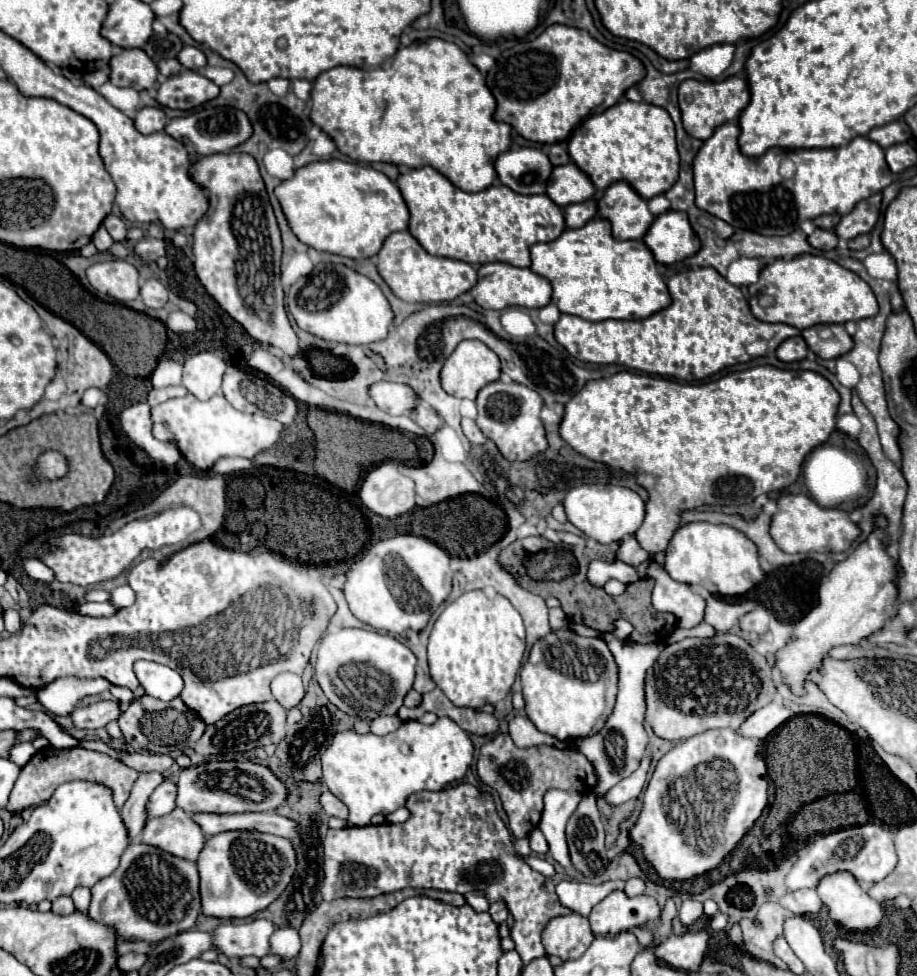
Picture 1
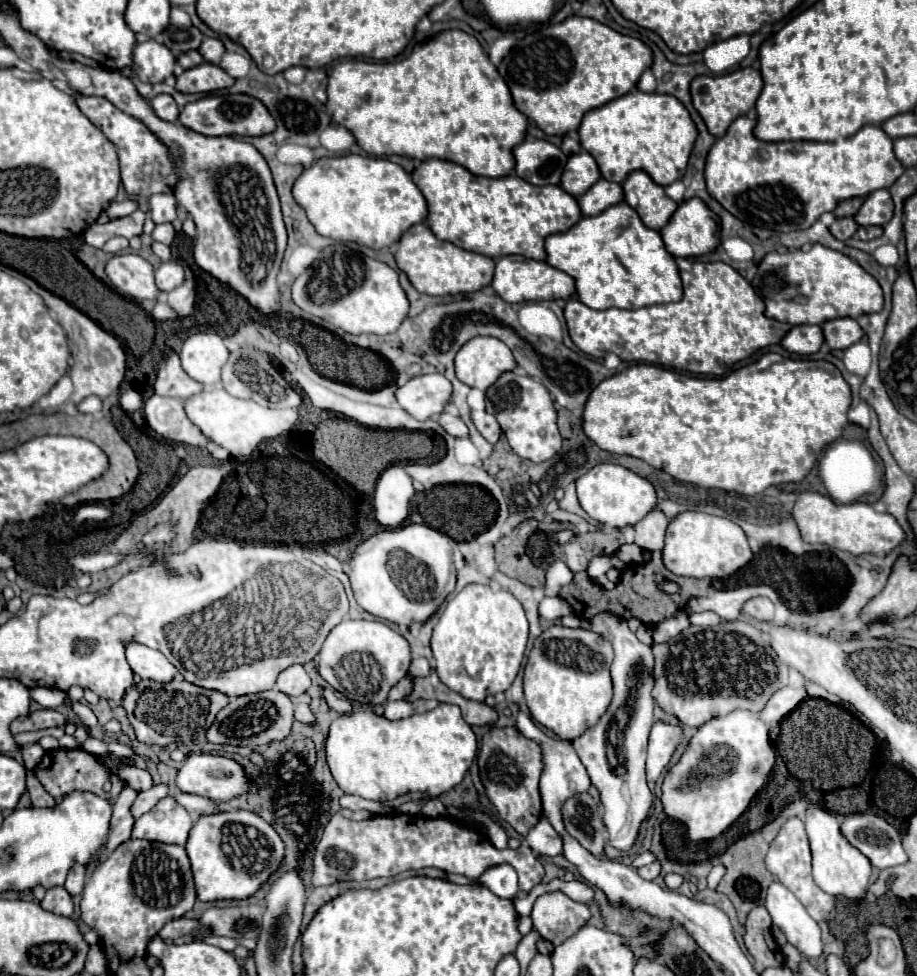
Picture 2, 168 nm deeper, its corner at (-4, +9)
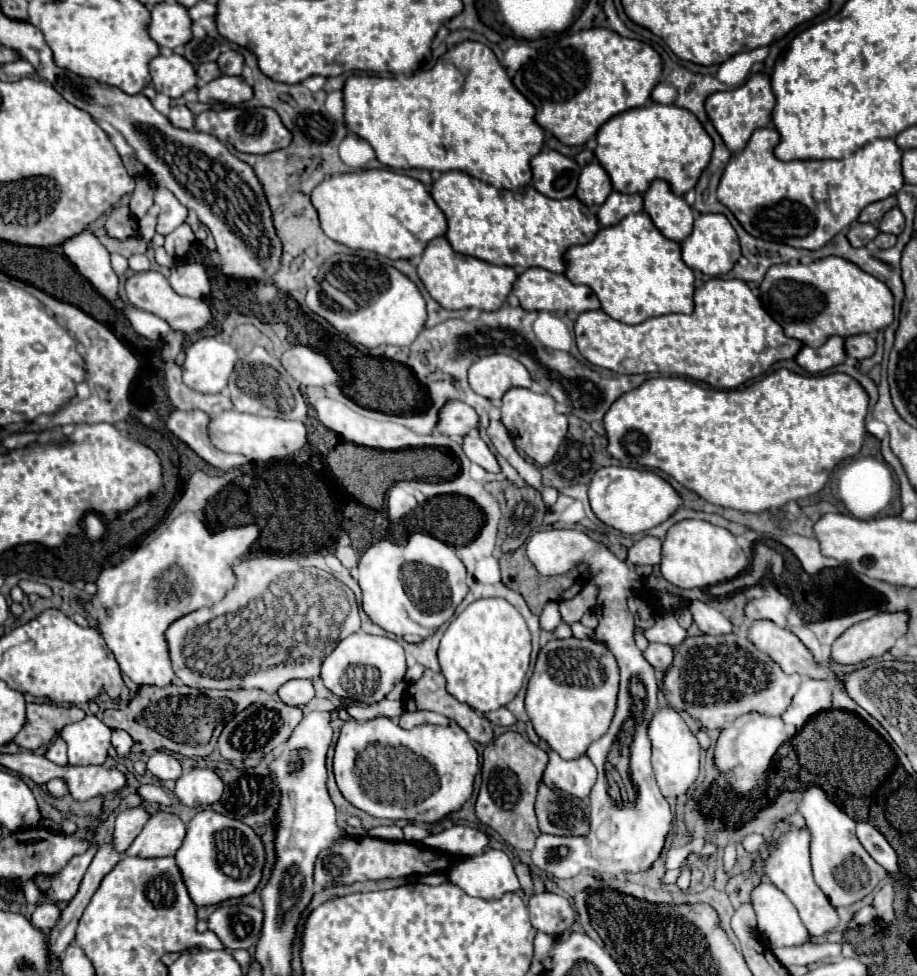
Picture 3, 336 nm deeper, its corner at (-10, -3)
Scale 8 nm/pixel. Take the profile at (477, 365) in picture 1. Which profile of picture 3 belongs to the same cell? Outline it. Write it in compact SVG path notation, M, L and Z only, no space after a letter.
M486 355L472 363L468 371L468 383L474 393L500 401L510 387L530 387L532 379L526 367L508 355Z

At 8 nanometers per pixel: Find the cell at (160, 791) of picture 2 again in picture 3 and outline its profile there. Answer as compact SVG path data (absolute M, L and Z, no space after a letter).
M142 805L122 811L116 817L116 829L114 829L114 837L112 837L112 839L116 839L116 849L126 851L130 847L130 843L142 831L142 827L148 823L148 819L150 819L150 813Z

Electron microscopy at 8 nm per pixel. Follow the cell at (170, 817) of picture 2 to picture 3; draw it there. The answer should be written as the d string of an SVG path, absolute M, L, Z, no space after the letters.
M156 811L144 825L142 833L126 849L134 857L168 857L176 855L186 835L182 819L170 811Z

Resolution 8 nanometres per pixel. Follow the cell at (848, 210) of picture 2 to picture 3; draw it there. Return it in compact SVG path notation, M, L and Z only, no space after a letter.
M888 197L888 199L882 199L882 201L876 201L876 203L870 203L868 207L862 209L862 213L858 215L858 223L870 223L870 225L876 225L880 221L880 217L892 209L896 205L896 199L894 197Z

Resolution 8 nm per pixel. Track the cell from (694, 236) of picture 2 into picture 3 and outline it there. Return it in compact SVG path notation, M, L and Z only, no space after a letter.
M702 213L694 221L692 233L680 243L680 247L682 247L682 261L690 269L702 271L712 277L728 273L740 257L740 245L738 245L738 235L736 235L734 227L730 225L730 221L724 215L714 215L714 213Z

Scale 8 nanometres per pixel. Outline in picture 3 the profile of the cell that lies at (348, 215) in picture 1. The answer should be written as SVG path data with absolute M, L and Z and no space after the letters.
M388 169L332 175L314 187L312 205L318 211L322 231L332 241L350 249L366 249L388 259L420 257L428 241L446 233L444 213L426 187L408 175Z

